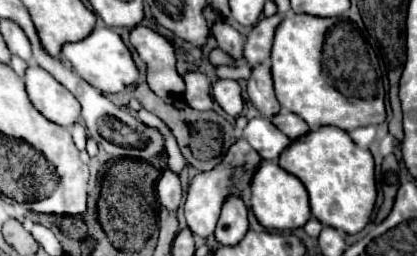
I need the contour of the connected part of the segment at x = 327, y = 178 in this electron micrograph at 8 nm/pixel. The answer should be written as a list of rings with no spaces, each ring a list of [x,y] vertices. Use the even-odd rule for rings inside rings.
[[[335,126],[311,130],[281,152],[279,166],[305,184],[311,214],[321,224],[343,230],[345,234],[359,234],[367,226],[377,200],[375,162],[371,152],[359,148],[345,130]]]

